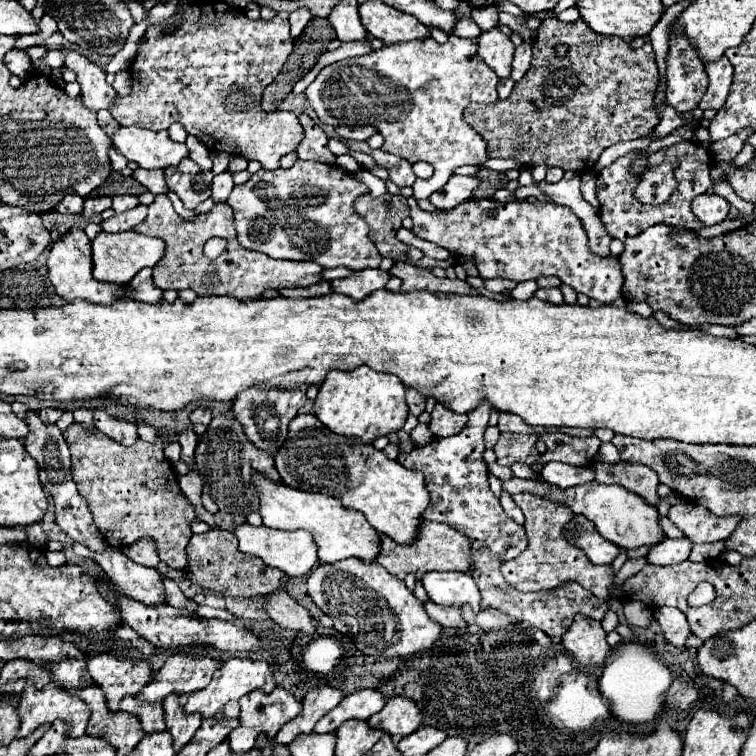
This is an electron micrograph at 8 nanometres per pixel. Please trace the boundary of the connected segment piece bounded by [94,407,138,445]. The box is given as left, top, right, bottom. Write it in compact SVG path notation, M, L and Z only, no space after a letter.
M98 407L94 411L94 425L98 427L98 431L102 431L104 435L108 435L114 441L124 443L124 445L134 445L134 441L138 439L134 423L108 415L108 411L104 407Z

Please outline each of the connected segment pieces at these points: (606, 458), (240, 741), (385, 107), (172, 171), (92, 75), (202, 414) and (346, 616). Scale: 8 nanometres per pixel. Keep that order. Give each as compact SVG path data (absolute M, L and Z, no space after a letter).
M602 443L600 451L598 451L598 461L604 461L604 463L620 463L620 451L612 445L612 443Z
M280 685L272 693L264 693L260 689L252 691L252 693L244 695L238 703L240 703L240 727L234 729L228 735L234 751L252 749L254 743L256 743L256 737L260 733L266 733L268 737L274 737L284 723L288 723L290 719L294 719L302 711L302 701L298 701L290 691L284 691Z
M450 35L446 43L436 43L432 37L426 37L422 41L406 41L406 43L388 45L368 55L348 57L348 59L342 59L338 63L324 67L318 73L318 77L306 87L304 95L322 123L328 123L332 127L374 125L384 137L382 149L386 153L404 157L410 163L414 161L432 163L434 167L432 178L417 178L412 185L413 196L416 200L428 199L454 175L456 167L460 165L482 167L490 159L486 141L462 117L462 111L468 103L472 101L492 103L498 99L498 93L496 93L498 75L478 57L476 49L478 49L476 39L460 39L456 35Z
M184 157L176 167L166 167L166 185L188 209L196 209L200 201L212 195L210 187L202 187L202 169L190 157Z
M60 47L60 53L64 57L64 67L72 69L78 75L76 81L82 87L82 101L86 103L86 107L94 111L108 109L112 99L116 97L116 91L106 83L106 73L102 71L102 67L74 49Z
M196 407L192 411L192 415L190 415L190 421L192 423L204 423L204 425L208 425L212 421L212 409L208 409L208 407Z
M358 557L338 563L320 563L308 577L312 601L334 621L334 629L356 639L356 647L374 657L412 657L430 649L442 633L418 597L402 579L390 575L376 561L366 563Z

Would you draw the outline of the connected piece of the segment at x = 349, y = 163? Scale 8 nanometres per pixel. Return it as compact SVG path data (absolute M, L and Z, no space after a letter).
M346 153L346 155L340 155L340 157L336 159L336 165L342 167L344 171L348 171L348 173L354 173L354 171L360 169L360 165L356 163L356 159L354 159L352 155L348 155L348 153Z

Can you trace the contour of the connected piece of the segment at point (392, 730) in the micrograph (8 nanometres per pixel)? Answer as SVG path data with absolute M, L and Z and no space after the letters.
M392 697L386 701L382 711L368 719L368 723L370 727L390 733L394 743L398 743L422 725L422 709L410 697Z

